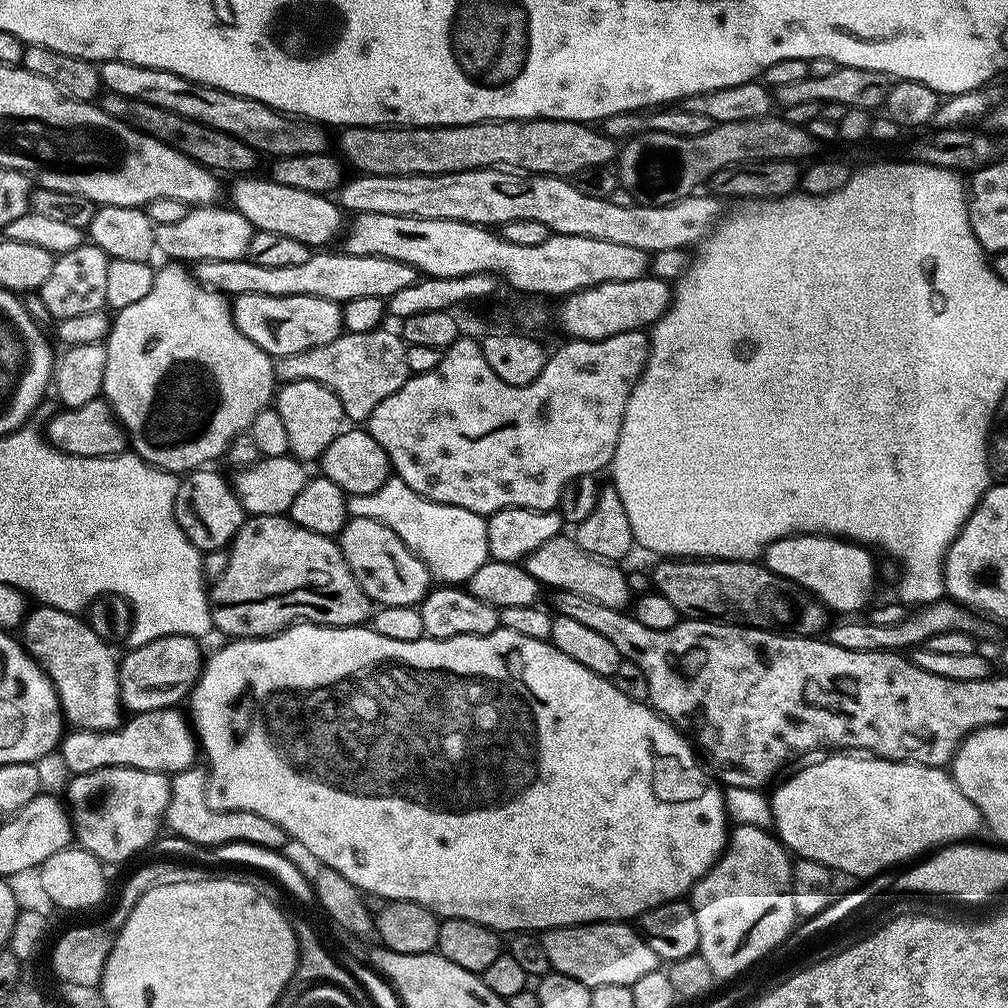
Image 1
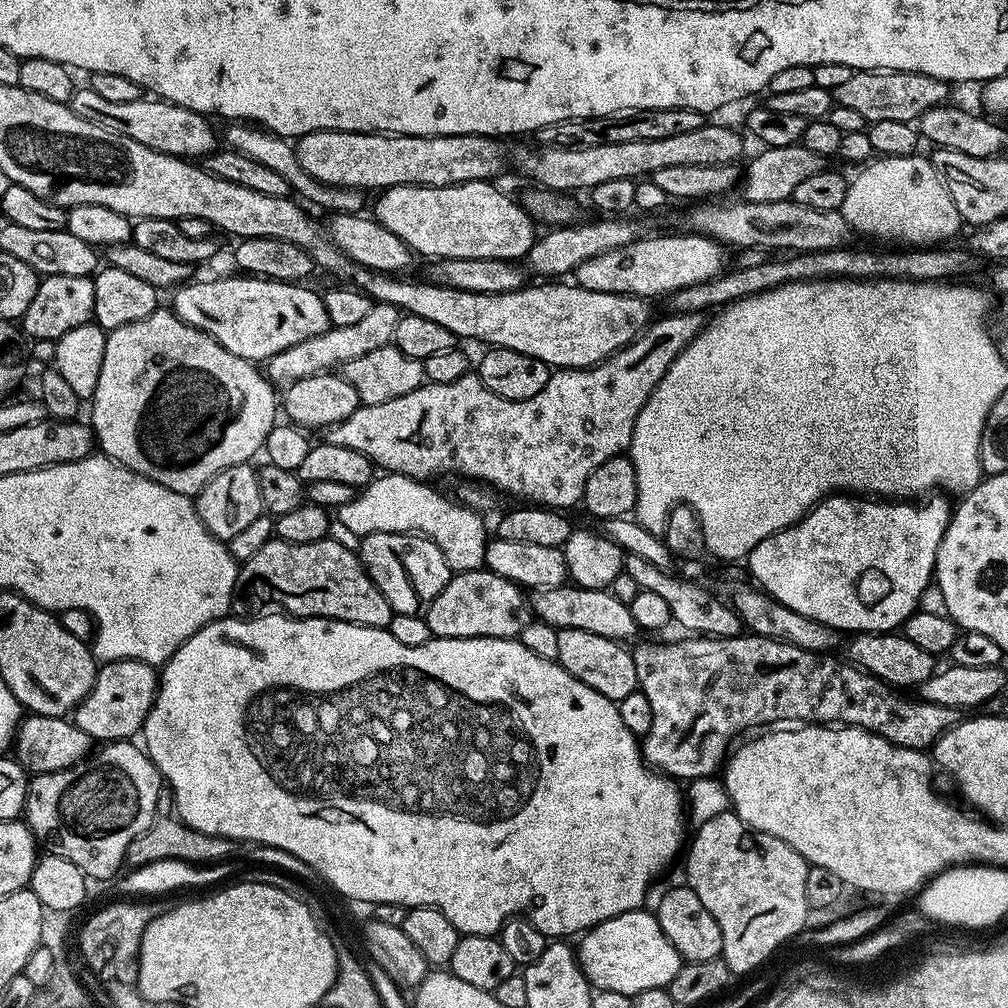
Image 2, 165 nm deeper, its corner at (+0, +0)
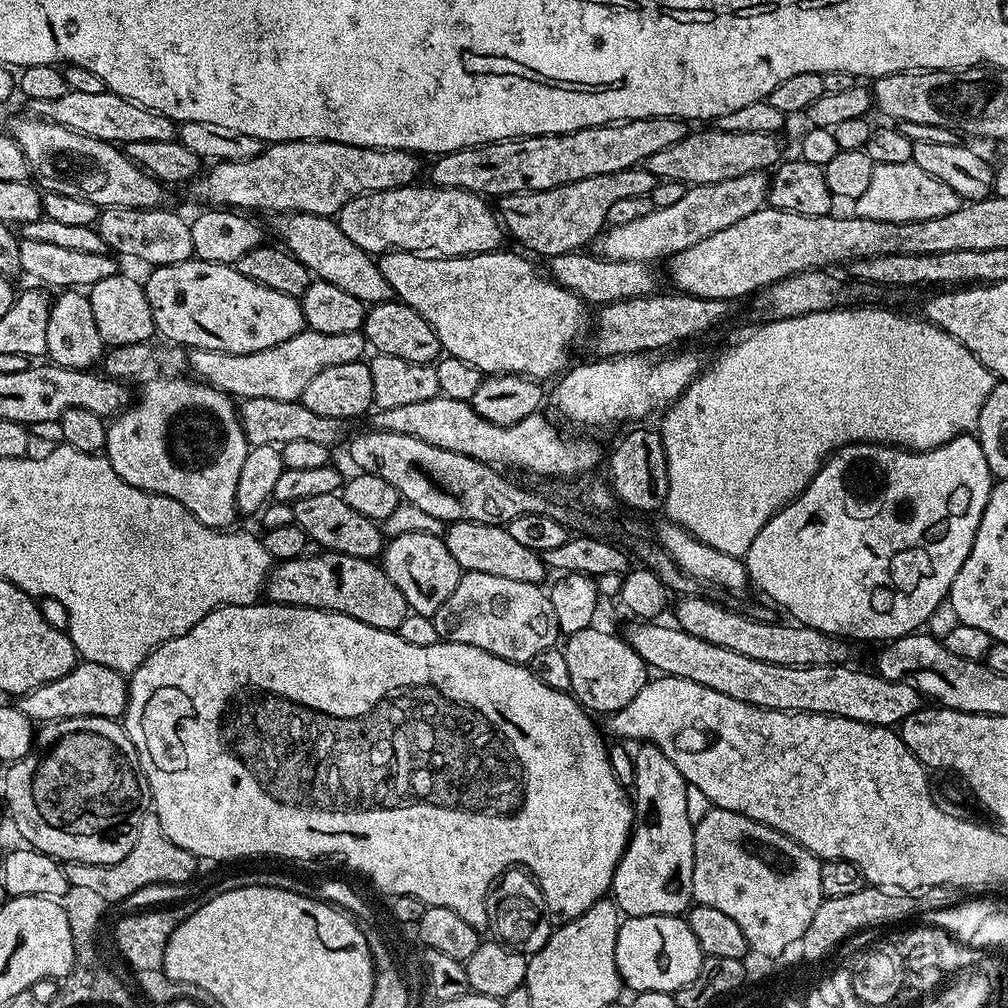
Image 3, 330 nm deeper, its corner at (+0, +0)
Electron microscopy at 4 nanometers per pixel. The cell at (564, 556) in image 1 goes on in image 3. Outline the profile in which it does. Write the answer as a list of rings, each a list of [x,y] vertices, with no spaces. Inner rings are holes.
[[[458,520],[447,525],[442,539],[450,550],[452,560],[458,562],[458,566],[464,572],[494,574],[496,578],[511,578],[514,582],[530,582],[538,585],[545,583],[546,565],[543,555],[520,545],[508,533],[507,527]]]

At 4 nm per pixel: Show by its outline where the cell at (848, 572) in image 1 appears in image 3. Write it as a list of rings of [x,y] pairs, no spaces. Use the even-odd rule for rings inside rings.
[[[972,434],[956,436],[950,442],[925,452],[913,452],[891,444],[844,444],[812,475],[812,480],[803,494],[784,505],[779,512],[775,512],[770,522],[766,522],[762,530],[758,530],[758,538],[750,542],[750,550],[746,557],[748,579],[773,600],[773,605],[781,604],[797,624],[805,624],[814,630],[822,630],[826,634],[847,638],[852,642],[887,642],[897,640],[899,636],[908,636],[923,629],[930,614],[934,614],[934,609],[943,600],[949,599],[954,578],[958,570],[962,570],[962,562],[966,562],[970,546],[974,546],[974,534],[978,530],[978,522],[982,522],[982,510],[986,510],[986,502],[992,493],[993,483],[994,477],[986,462],[986,454],[979,439]]]

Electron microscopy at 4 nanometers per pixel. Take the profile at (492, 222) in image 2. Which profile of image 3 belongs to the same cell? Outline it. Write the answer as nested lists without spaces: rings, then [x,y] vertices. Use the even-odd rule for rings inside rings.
[[[409,186],[381,192],[370,192],[367,196],[350,198],[346,206],[338,213],[338,223],[342,234],[369,254],[386,252],[419,252],[433,256],[473,256],[474,254],[497,253],[505,247],[506,233],[500,222],[497,209],[492,208],[485,197],[476,192],[467,192],[461,188],[418,188]]]

